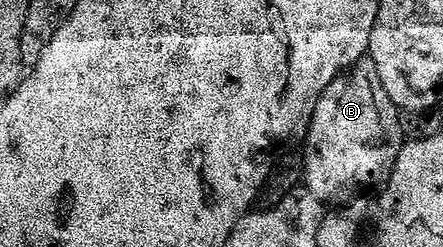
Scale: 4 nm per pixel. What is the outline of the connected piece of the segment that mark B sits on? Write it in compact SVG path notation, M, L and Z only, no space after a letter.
M368 56L360 58L345 73L339 74L335 80L331 80L331 84L327 84L327 88L315 104L315 112L311 116L308 128L305 129L303 139L305 145L303 185L323 204L344 203L368 191L365 190L368 186L380 187L388 179L399 156L402 141L402 115L380 84L379 72L376 71L371 58Z

